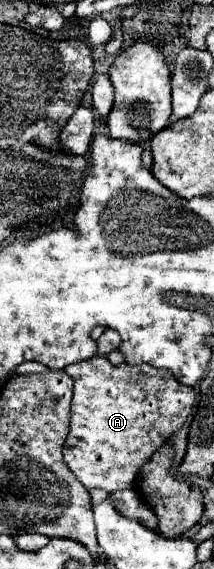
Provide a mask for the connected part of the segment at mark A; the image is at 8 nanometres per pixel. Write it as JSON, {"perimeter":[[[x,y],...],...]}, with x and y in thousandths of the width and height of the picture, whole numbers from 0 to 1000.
{"perimeter":[[[439,624],[402,634],[318,641],[299,652],[346,666],[336,736],[299,782],[299,810],[411,863],[486,859],[495,866],[523,866],[542,859],[617,856],[664,817],[701,810],[701,803],[860,747],[916,701],[916,687],[897,680],[832,673],[794,652],[729,649],[710,641],[523,641],[505,631]]]}

